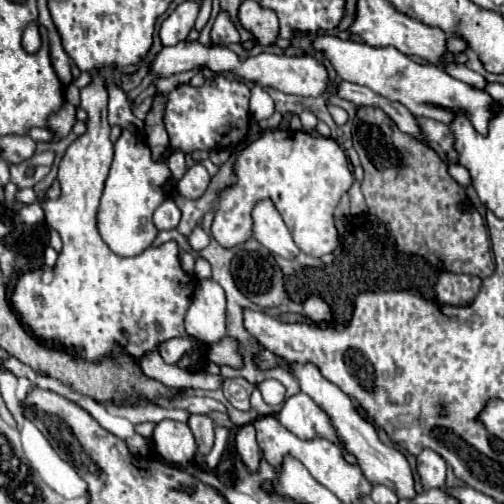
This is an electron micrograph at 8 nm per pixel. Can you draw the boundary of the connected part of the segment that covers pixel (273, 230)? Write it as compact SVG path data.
M270 200L256 202L256 206L252 210L252 220L254 220L252 236L262 246L266 246L270 252L274 252L282 258L288 258L288 260L300 252L292 240L290 230L286 228L280 212L276 210L276 206Z

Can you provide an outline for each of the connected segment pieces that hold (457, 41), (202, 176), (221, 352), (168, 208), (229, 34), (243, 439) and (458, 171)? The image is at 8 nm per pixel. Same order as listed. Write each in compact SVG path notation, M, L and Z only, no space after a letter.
M448 36L446 38L446 48L454 54L460 54L460 52L468 52L468 42L462 38L462 36Z
M194 164L192 168L186 170L184 178L178 182L178 192L184 198L198 200L206 192L208 184L210 184L210 174L206 172L206 168L202 164Z
M223 337L219 343L208 345L206 358L218 366L242 368L244 360L238 351L237 341L232 337Z
M172 198L164 200L162 206L156 208L154 212L154 224L158 230L172 230L180 222L180 210Z
M222 12L216 18L210 38L214 42L218 42L218 44L238 44L240 42L240 36L238 36L238 32L236 32L228 12Z
M246 424L236 434L236 450L242 462L250 470L258 470L258 444L256 444L256 430L252 424Z
M444 160L446 162L446 166L448 166L448 172L450 172L450 176L462 186L462 188L466 188L466 186L470 186L470 174L468 174L468 170L462 166L462 164L454 164L454 162L448 162L448 160Z

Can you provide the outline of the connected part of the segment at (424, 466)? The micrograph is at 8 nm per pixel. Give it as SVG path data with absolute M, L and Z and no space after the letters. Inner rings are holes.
M424 448L418 454L418 474L420 474L422 484L426 488L444 486L444 482L446 482L446 462L444 462L444 458L438 452Z

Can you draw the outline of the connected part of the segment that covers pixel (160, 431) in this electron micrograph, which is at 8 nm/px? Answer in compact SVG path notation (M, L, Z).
M174 420L158 422L150 440L154 444L156 454L164 462L174 466L186 466L196 452L194 434L190 426L184 422L174 422Z

